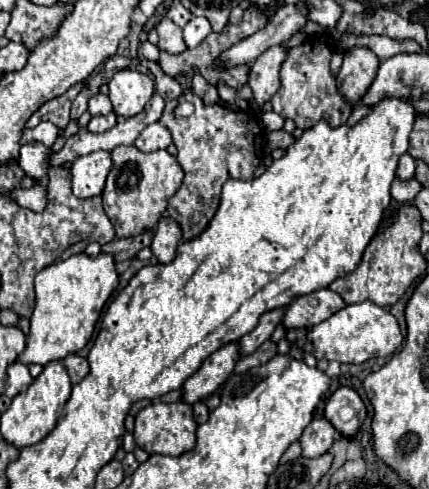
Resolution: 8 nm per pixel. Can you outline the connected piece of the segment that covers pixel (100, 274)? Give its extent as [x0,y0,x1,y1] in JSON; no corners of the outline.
[18,253,118,365]

